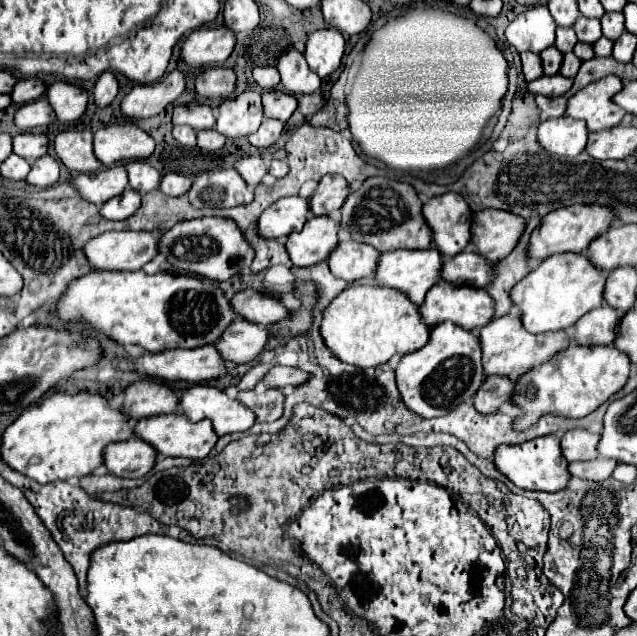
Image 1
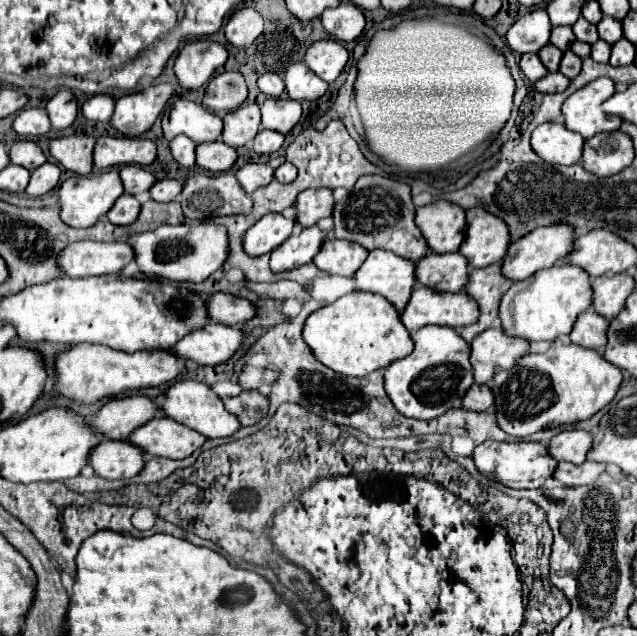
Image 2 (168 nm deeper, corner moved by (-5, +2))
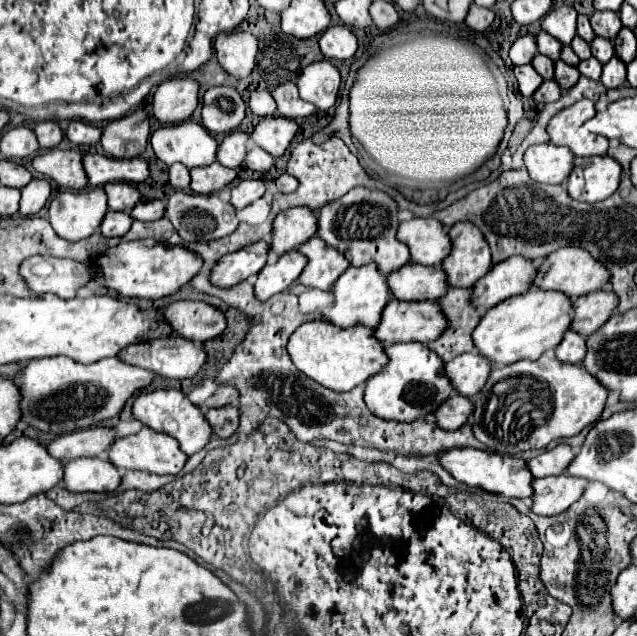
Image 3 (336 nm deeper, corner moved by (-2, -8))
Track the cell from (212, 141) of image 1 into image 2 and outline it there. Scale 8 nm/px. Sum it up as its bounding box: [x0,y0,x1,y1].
[196,140,238,174]

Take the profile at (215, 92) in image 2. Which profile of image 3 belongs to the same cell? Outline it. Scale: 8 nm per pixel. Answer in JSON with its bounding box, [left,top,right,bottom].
[203,86,245,134]

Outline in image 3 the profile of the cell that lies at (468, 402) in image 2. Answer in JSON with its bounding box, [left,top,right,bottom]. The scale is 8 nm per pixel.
[435,394,473,430]

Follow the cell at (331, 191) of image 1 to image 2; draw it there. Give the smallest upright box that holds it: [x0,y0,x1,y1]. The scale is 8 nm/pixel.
[294,190,334,228]

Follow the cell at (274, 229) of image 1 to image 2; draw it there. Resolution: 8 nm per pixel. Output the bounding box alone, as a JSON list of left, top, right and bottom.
[242,214,296,258]

